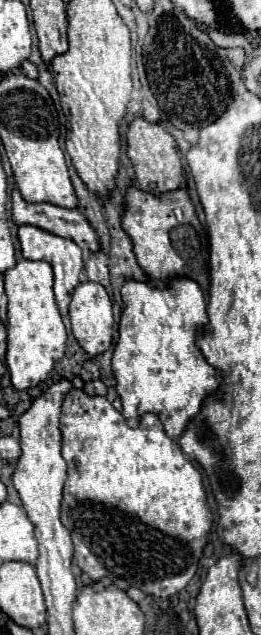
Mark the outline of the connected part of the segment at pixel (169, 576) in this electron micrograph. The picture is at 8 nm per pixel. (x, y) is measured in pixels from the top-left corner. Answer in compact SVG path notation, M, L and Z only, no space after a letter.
M71 388L69 394L63 400L61 406L61 432L63 432L63 458L67 460L67 480L63 486L63 500L61 500L61 522L63 526L69 530L71 540L73 540L73 560L75 564L91 576L91 580L101 580L101 578L109 578L113 580L121 590L127 590L131 586L141 588L145 594L153 594L157 598L169 598L173 594L177 594L179 590L183 590L187 586L187 582L193 578L199 558L203 554L203 548L207 544L207 534L211 530L213 524L213 514L207 506L207 498L205 498L205 490L201 484L201 474L195 470L195 466L185 458L185 454L181 452L181 448L177 446L177 442L173 442L165 430L163 424L159 422L159 418L155 414L143 414L139 420L137 428L129 428L125 418L121 416L121 412L117 412L111 402L107 398L101 396L87 396L83 390Z

